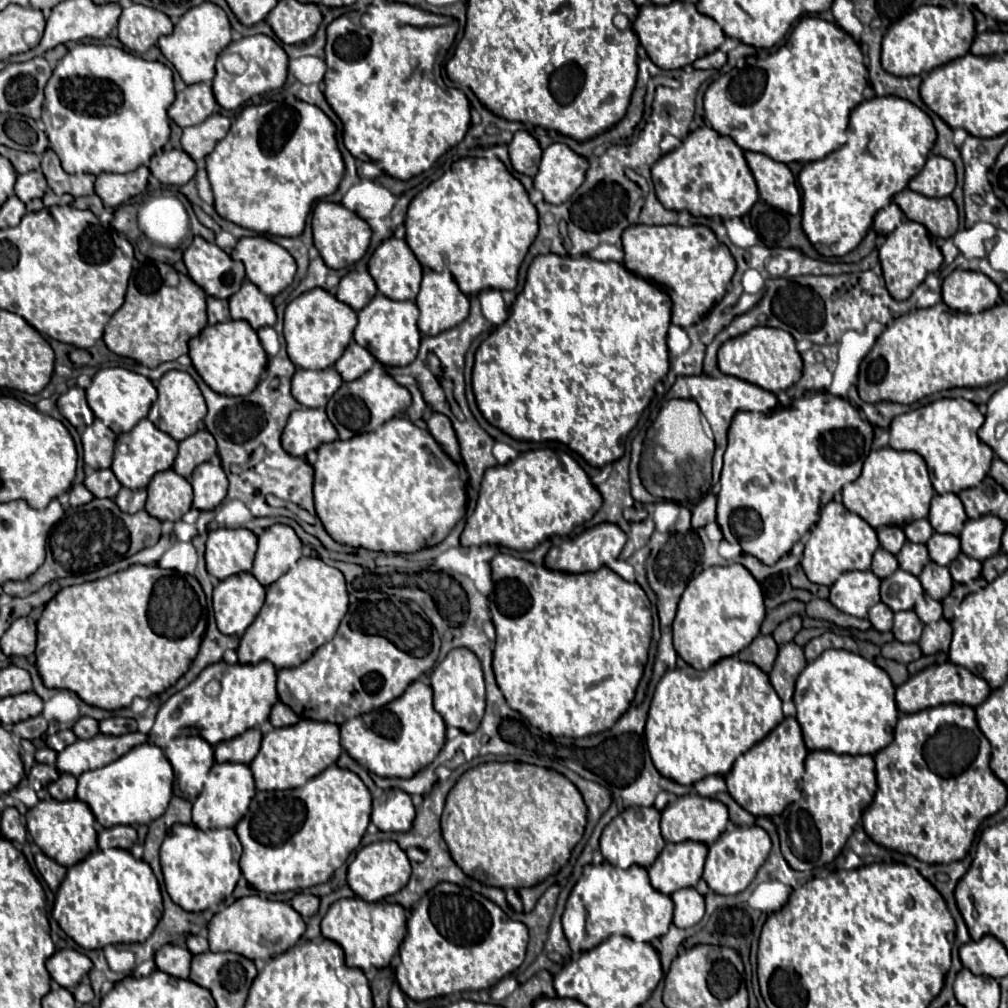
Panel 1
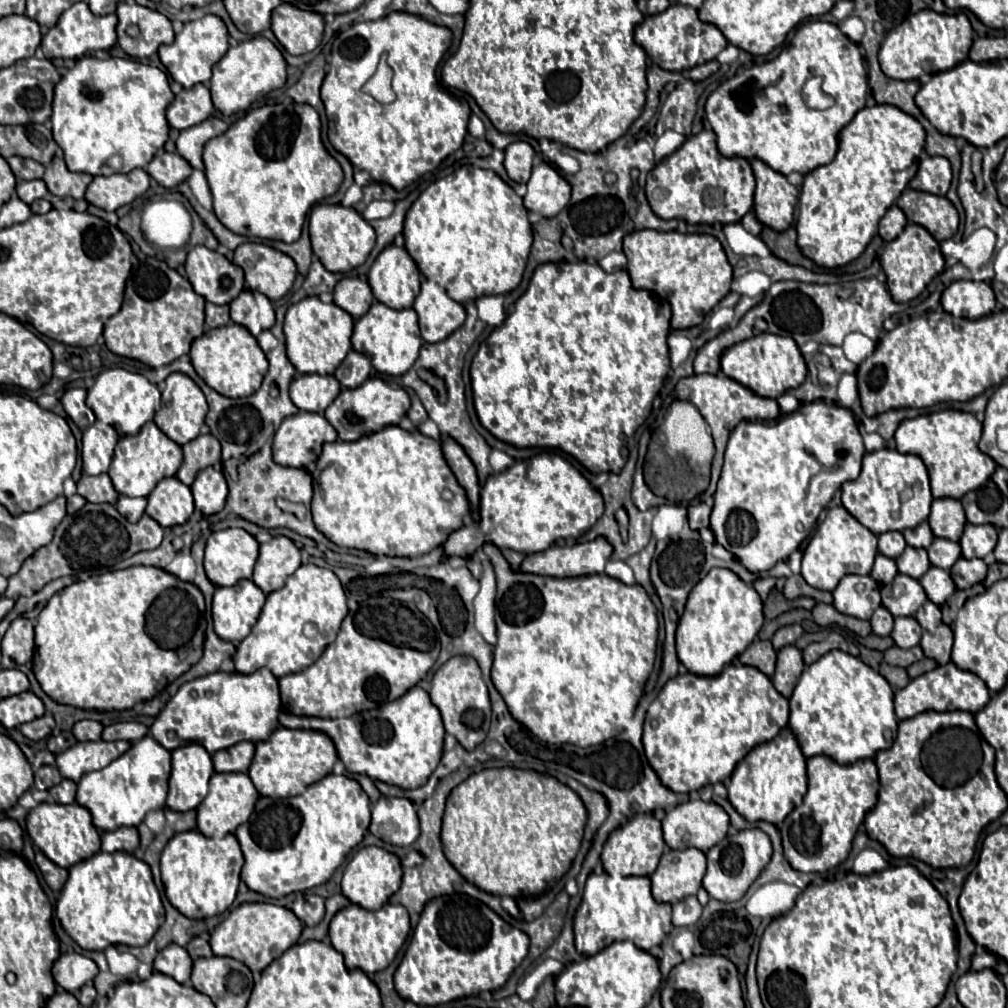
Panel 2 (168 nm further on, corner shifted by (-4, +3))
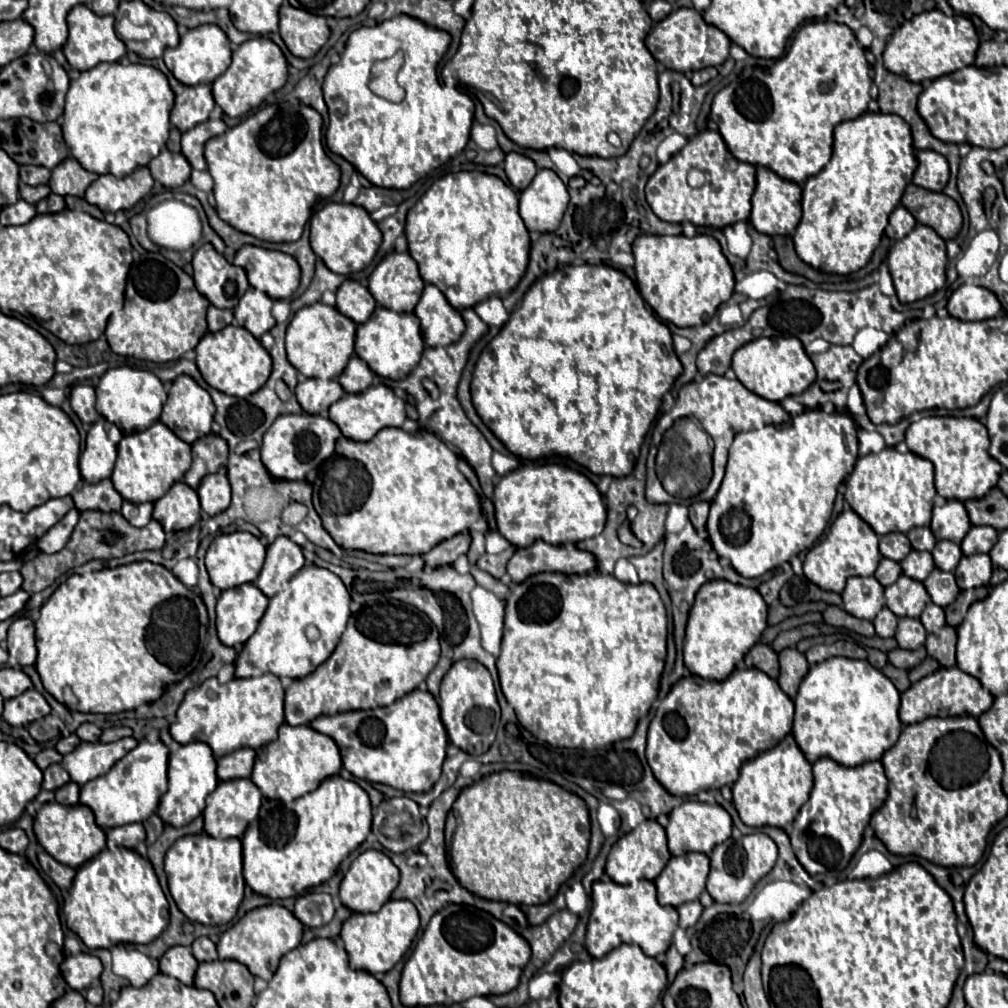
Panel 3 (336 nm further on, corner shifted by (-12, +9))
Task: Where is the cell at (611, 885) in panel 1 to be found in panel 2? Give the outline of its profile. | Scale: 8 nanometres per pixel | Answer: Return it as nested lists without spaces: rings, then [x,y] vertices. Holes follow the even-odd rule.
[[[591,874],[583,890],[581,906],[575,914],[573,930],[577,952],[583,956],[593,956],[615,940],[627,940],[641,950],[651,950],[673,930],[671,904],[653,900],[651,880],[647,876],[613,878],[609,874]]]

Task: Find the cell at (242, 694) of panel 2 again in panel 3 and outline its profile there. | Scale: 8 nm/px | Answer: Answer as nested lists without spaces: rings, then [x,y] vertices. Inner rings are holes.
[[[275,674],[233,678],[227,684],[219,684],[217,678],[207,678],[199,686],[187,690],[181,706],[177,708],[175,722],[169,726],[169,732],[179,744],[209,744],[215,758],[237,748],[259,748],[275,740],[279,726],[285,722],[283,696],[285,692],[281,680]]]

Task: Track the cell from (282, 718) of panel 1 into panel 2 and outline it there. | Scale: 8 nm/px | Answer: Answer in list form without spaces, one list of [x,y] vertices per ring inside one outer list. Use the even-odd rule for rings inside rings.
[[[411,688],[405,696],[395,702],[387,702],[381,708],[365,710],[349,718],[307,718],[295,716],[289,712],[279,714],[279,722],[285,728],[295,730],[317,730],[327,734],[339,754],[339,760],[345,764],[351,774],[365,774],[371,780],[381,780],[385,784],[395,784],[403,790],[419,788],[437,768],[443,754],[443,722],[441,714],[431,702],[429,694],[423,688]]]

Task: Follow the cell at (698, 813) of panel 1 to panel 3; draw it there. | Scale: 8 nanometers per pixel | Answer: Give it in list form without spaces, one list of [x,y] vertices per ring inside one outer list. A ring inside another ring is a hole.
[[[685,800],[681,806],[677,806],[669,814],[669,824],[667,824],[667,838],[669,838],[669,852],[673,856],[681,856],[681,852],[703,852],[711,854],[711,850],[725,842],[731,836],[733,820],[729,812],[719,806],[719,804],[707,804],[699,800]]]

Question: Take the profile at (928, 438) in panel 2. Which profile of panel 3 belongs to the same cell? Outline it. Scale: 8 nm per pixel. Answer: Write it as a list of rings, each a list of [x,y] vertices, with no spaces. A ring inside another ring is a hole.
[[[927,416],[907,428],[905,442],[911,452],[923,456],[935,466],[935,488],[943,498],[971,500],[985,496],[999,480],[1001,464],[989,456],[987,428],[977,418],[957,416]]]

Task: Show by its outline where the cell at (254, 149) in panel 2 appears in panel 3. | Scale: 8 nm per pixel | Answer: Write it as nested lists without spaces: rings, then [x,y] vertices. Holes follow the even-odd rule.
[[[271,104],[255,114],[241,120],[237,126],[227,132],[207,140],[205,158],[207,170],[215,180],[215,200],[217,212],[221,220],[227,220],[233,228],[247,232],[255,238],[267,242],[295,242],[301,238],[307,220],[311,218],[313,206],[321,198],[329,198],[337,192],[341,170],[339,166],[325,154],[321,142],[323,120],[321,114],[305,104]]]

